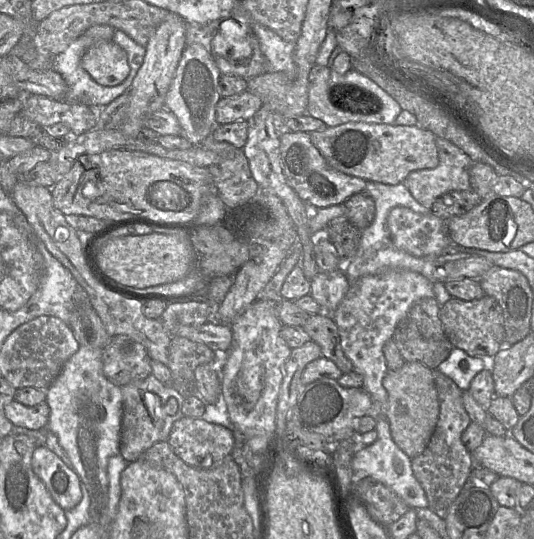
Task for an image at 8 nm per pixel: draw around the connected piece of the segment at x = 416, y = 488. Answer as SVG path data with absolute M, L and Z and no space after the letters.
M385 416L377 418L377 439L371 445L358 446L354 454L351 467L356 479L371 478L389 487L395 494L402 498L410 508L427 508L429 502L425 491L417 481L412 470L411 458L405 454L395 443L388 420Z

